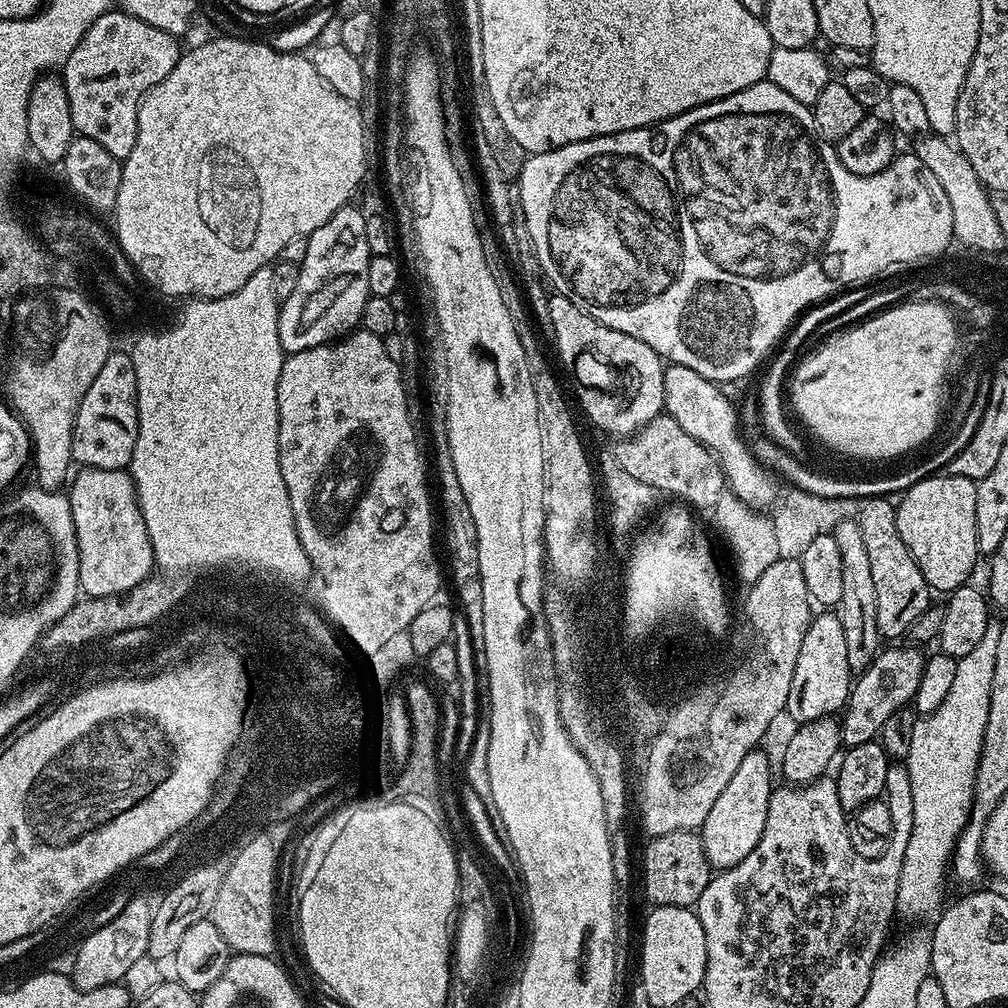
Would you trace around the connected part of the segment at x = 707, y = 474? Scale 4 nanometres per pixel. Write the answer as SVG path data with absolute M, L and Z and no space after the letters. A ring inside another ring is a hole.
M661 414L654 417L635 436L621 439L617 444L620 445L614 453L615 459L620 469L630 474L630 478L638 478L638 482L655 488L657 493L677 496L677 501L693 509L712 510L726 491L724 471L720 469L716 455L702 442L698 442L698 438L686 434L686 430L682 430L682 426L678 426L672 416Z

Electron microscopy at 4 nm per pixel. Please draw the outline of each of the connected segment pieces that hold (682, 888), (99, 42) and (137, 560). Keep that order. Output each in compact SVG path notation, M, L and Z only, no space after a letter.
M699 831L653 836L644 848L644 896L652 906L692 908L714 875L700 841Z
M109 10L98 17L62 66L66 98L70 98L70 118L77 133L94 138L98 146L110 150L116 160L123 162L130 150L134 150L134 138L138 138L138 110L142 98L150 89L158 86L158 82L162 82L170 70L174 70L182 55L180 44L181 41L166 34L166 30L158 30L158 26L150 26L150 22L142 22L119 10Z
M83 467L80 472L77 477L75 475L71 479L67 493L74 518L74 530L78 538L80 590L85 597L121 597L151 577L154 572L152 568L154 569L156 564L150 534L146 530L146 522L142 518L142 510L136 497L136 485L132 480L131 473L125 469L108 471Z

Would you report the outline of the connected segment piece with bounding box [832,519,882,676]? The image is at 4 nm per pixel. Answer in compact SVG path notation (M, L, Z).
M855 519L843 520L836 525L832 535L838 544L842 565L842 598L838 605L838 615L846 639L847 661L853 675L857 676L868 668L869 662L882 646L877 624L874 578L871 577L870 558L867 557L866 546L863 545L859 523Z

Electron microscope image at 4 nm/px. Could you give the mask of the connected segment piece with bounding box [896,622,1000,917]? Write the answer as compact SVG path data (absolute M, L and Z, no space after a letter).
M989 623L986 634L982 634L982 642L978 642L970 654L957 660L958 670L950 685L950 694L946 694L938 710L917 719L914 734L910 737L906 767L910 774L910 798L914 798L914 830L910 842L906 842L902 878L898 882L896 910L901 917L931 917L945 903L944 879L950 876L952 852L972 815L976 771L990 714L999 633L1000 624Z

